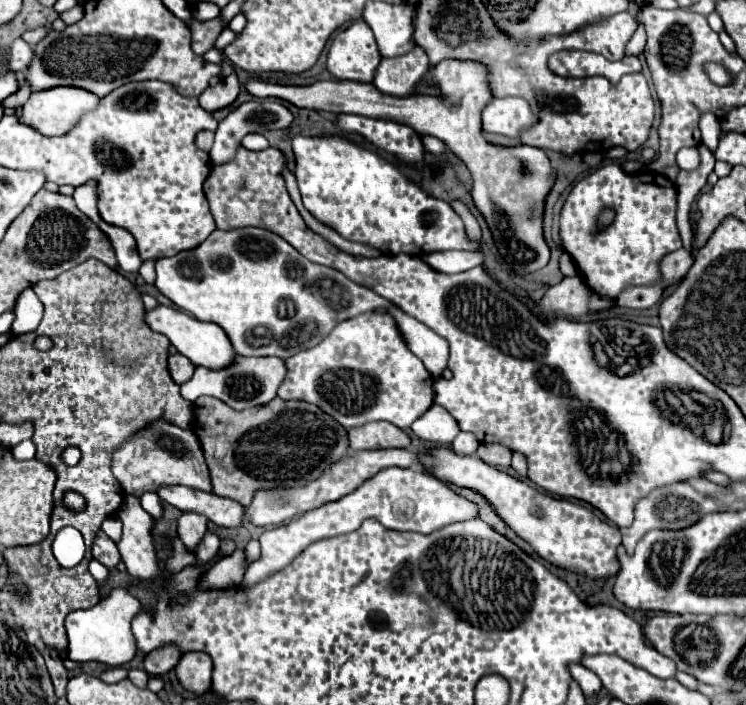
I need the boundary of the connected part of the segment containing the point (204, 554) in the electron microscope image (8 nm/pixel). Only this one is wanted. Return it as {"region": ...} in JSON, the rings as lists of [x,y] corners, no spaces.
{"region":[[[208,531],[204,539],[194,547],[194,555],[198,557],[200,563],[210,563],[216,557],[218,547],[220,547],[220,537],[214,531]]]}

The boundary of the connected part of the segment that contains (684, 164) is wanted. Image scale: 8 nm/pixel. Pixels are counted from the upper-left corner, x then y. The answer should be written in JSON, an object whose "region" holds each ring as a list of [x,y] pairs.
{"region":[[[690,147],[690,149],[680,149],[678,155],[676,155],[676,165],[680,169],[686,169],[686,171],[692,171],[700,165],[700,155],[698,155],[698,149],[696,147]]]}

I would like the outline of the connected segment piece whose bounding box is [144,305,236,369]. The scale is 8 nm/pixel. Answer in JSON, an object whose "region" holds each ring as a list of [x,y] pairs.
{"region":[[[158,305],[158,307],[150,309],[150,311],[146,311],[144,321],[146,321],[146,325],[150,325],[152,331],[162,333],[164,337],[168,337],[168,341],[178,349],[178,353],[182,353],[184,357],[188,357],[194,365],[202,365],[202,367],[208,367],[208,369],[222,369],[236,355],[234,349],[230,347],[230,341],[228,341],[224,329],[220,325],[202,323],[202,321],[190,317],[184,311]]]}

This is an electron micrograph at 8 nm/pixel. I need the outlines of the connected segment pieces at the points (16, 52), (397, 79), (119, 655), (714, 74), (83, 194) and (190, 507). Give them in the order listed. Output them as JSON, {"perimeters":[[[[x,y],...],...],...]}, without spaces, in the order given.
{"perimeters":[[[[16,39],[10,45],[10,55],[8,55],[8,69],[18,73],[24,71],[26,65],[30,65],[30,57],[32,55],[32,45],[28,45],[24,39]]],[[[414,47],[408,55],[396,59],[382,59],[374,87],[382,93],[406,97],[412,95],[414,87],[428,75],[428,57],[422,53],[420,47]]],[[[124,587],[110,589],[106,597],[102,597],[94,607],[86,611],[72,611],[66,617],[66,635],[68,635],[68,659],[76,663],[98,661],[110,667],[120,667],[136,655],[134,635],[130,629],[130,621],[136,617],[140,609],[140,601],[128,593]]],[[[706,63],[704,65],[704,69],[706,69],[706,75],[710,77],[710,81],[714,83],[718,83],[718,85],[726,85],[726,83],[730,83],[730,75],[728,75],[728,71],[726,71],[726,67],[722,67],[720,63]]],[[[82,185],[74,191],[74,201],[76,201],[76,207],[82,211],[82,205],[90,205],[90,201],[96,201],[94,197],[94,185]]],[[[162,485],[156,493],[162,501],[174,505],[176,509],[202,513],[220,527],[238,527],[242,523],[244,507],[234,499],[182,485]]]]}

